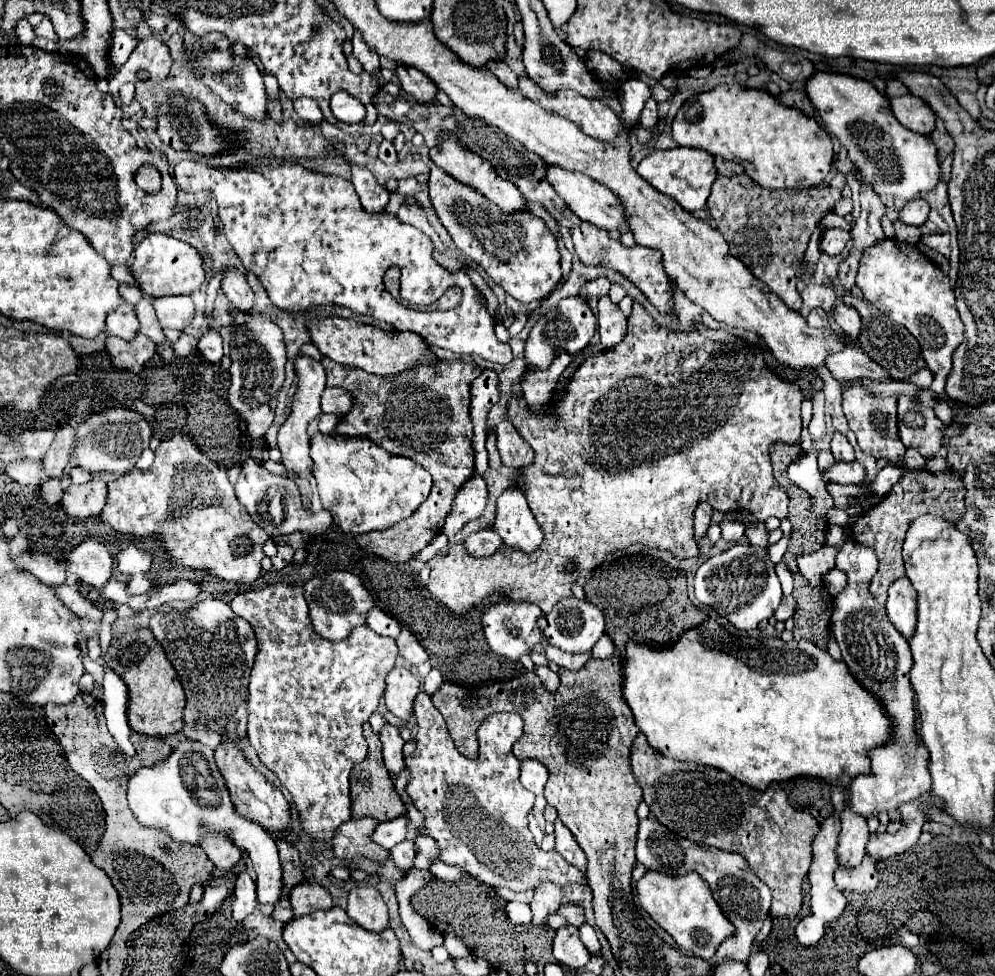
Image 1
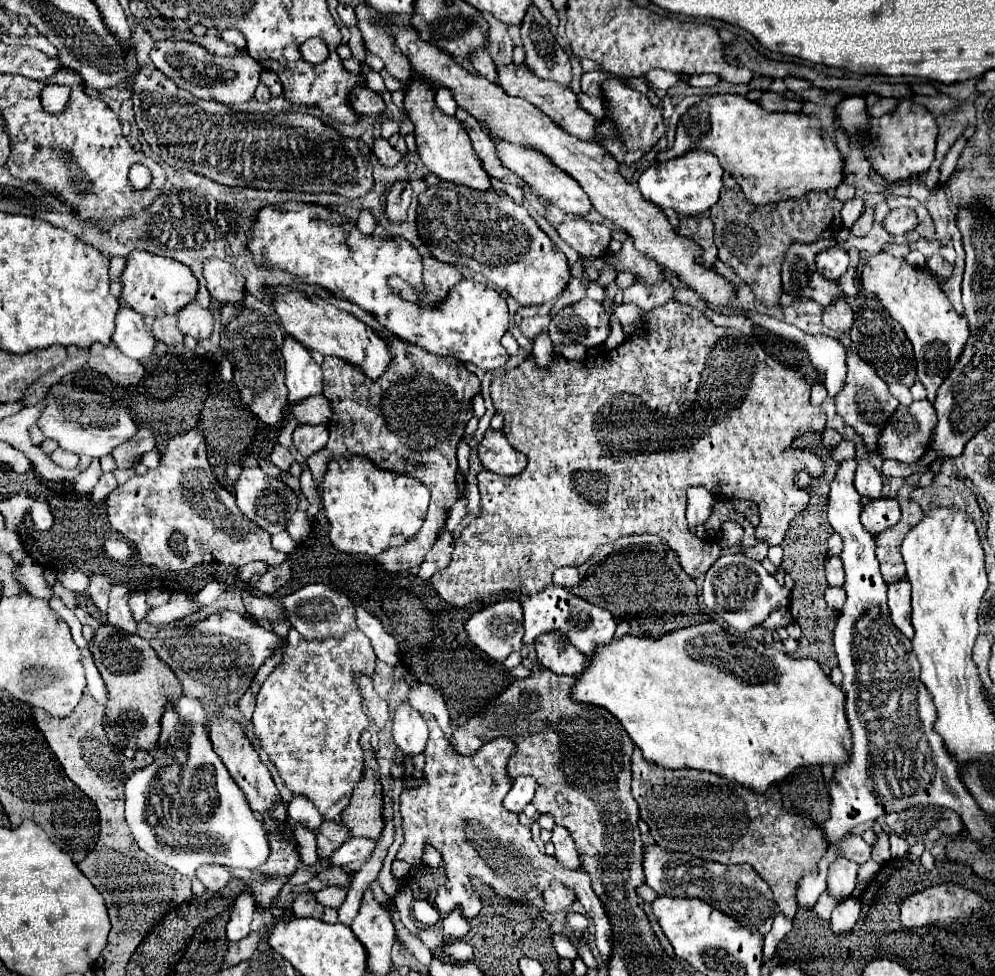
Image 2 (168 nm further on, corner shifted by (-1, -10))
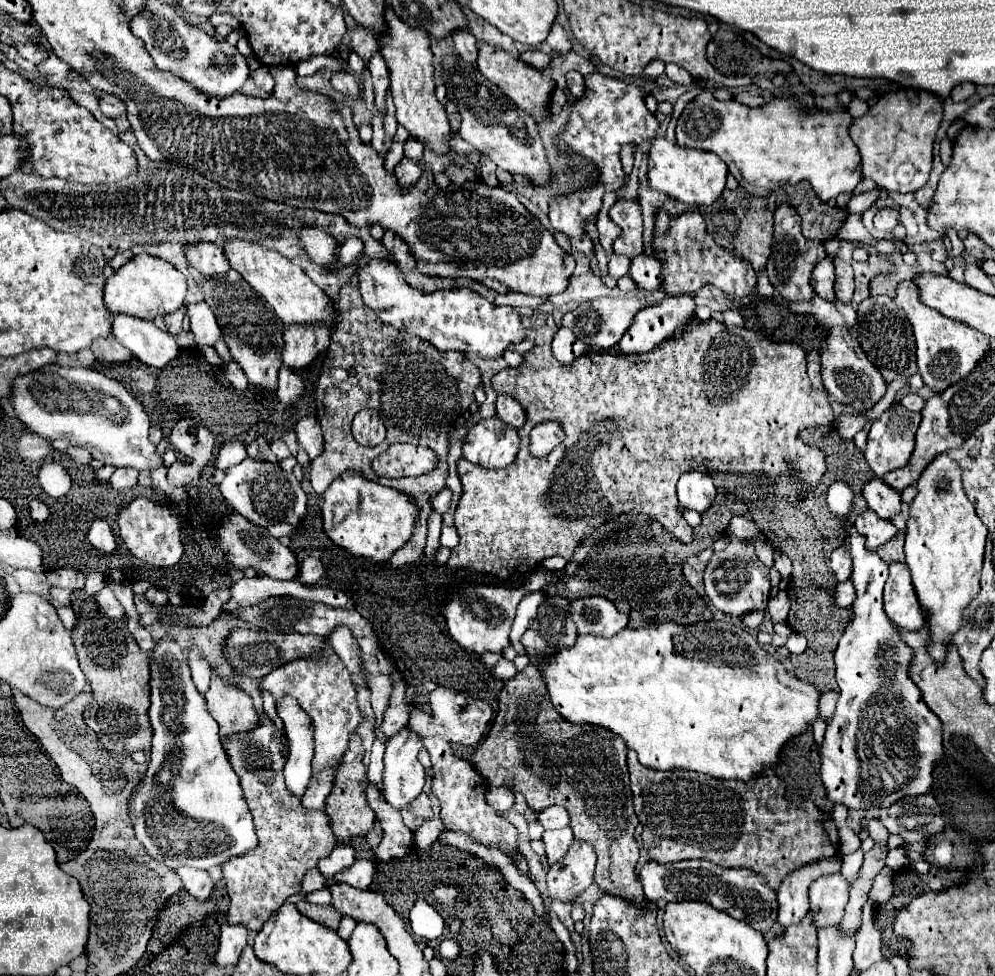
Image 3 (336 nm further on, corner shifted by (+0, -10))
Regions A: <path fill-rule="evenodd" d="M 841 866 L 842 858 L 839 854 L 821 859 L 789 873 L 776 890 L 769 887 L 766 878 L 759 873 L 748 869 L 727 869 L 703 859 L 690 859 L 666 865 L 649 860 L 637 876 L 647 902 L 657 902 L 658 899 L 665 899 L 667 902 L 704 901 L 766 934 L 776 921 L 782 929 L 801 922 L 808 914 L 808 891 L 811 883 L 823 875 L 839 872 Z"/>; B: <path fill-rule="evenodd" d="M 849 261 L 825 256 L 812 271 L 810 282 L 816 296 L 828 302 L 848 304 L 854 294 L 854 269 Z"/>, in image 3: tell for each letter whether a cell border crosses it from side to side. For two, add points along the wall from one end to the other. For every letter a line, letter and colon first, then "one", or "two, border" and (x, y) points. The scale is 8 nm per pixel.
A: two, border (776, 890), (777, 905), (776, 920)
B: two, border (832, 259), (835, 278), (833, 286), (835, 302)

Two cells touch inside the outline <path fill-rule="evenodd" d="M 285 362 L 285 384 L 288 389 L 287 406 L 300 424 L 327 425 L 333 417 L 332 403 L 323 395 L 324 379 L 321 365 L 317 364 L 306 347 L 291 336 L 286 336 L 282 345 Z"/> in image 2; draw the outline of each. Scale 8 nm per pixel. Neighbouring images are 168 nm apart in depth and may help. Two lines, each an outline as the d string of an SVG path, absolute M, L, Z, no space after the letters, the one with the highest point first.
M291 336L284 338L281 350L289 392L287 406L299 406L305 399L323 394L323 371L321 365L312 359L310 351Z
M323 394L305 399L299 406L291 406L290 410L300 424L328 426L333 417L332 403Z

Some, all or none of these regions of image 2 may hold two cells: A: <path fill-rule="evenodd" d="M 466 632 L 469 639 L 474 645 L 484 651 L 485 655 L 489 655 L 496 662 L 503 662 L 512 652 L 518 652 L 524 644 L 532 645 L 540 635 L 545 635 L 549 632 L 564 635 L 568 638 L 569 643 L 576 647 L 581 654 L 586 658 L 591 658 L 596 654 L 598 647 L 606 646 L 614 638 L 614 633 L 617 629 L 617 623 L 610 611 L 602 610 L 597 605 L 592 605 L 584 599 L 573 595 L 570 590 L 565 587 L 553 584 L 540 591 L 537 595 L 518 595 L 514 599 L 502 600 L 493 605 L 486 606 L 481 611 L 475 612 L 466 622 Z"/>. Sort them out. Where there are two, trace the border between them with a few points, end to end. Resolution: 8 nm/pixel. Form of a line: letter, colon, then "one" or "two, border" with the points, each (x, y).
A: two, border (518, 597), (523, 611), (522, 640), (525, 643)

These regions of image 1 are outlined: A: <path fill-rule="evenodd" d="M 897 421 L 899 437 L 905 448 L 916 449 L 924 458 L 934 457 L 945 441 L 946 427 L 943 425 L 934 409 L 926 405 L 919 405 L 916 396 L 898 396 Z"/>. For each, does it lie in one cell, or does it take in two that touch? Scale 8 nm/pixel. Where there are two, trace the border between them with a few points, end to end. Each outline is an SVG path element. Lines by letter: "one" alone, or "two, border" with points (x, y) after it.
A: one

